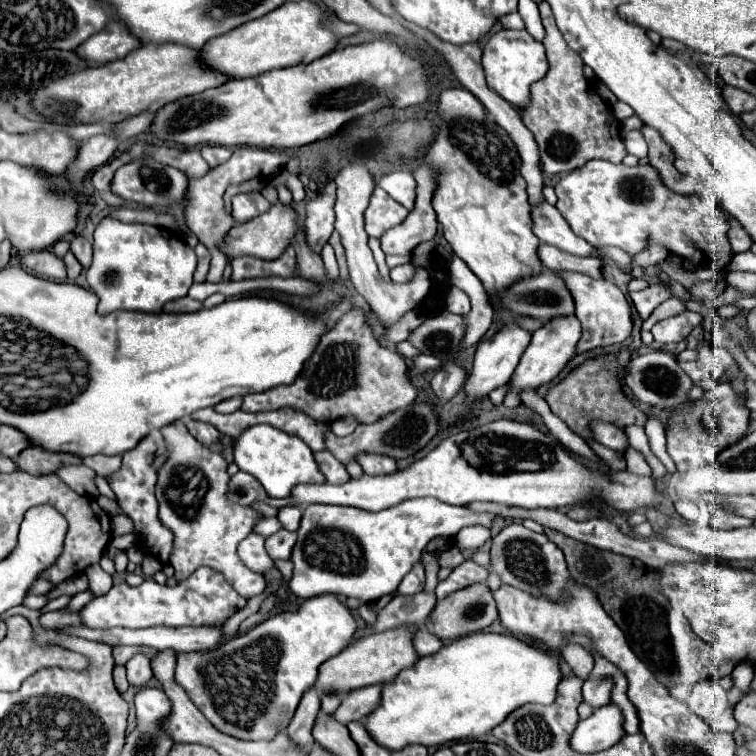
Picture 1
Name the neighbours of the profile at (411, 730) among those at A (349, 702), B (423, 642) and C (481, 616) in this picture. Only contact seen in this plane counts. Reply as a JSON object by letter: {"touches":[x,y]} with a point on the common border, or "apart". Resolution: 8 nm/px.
{"A":{"touches":[378,705]},"B":{"touches":[434,653]},"C":{"touches":[464,635]}}

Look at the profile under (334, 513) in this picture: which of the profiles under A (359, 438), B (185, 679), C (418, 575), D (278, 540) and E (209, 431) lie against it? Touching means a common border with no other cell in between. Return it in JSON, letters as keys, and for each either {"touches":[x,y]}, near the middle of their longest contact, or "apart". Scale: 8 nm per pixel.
{"A":"apart","B":{"touches":[323,594]},"C":{"touches":[406,574]},"D":{"touches":[294,545]},"E":"apart"}

